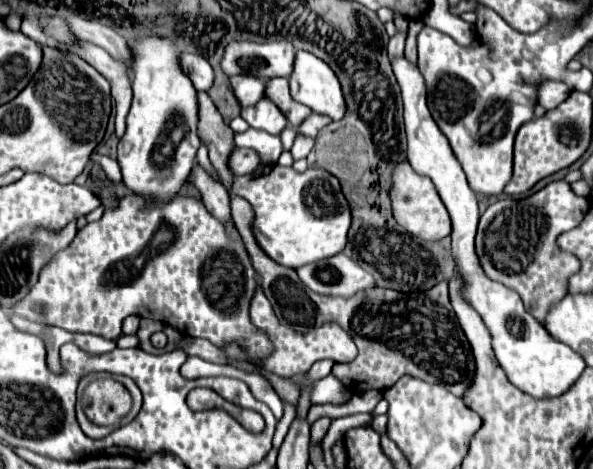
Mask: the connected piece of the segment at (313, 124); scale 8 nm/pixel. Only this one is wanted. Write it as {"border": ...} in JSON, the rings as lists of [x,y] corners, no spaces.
{"border":[[[312,114],[306,122],[304,122],[304,126],[300,126],[298,130],[302,132],[302,134],[306,134],[306,136],[312,136],[312,138],[316,138],[316,134],[326,126],[326,124],[330,124],[332,122],[332,118],[328,118],[328,116],[322,116],[322,114]]]}

